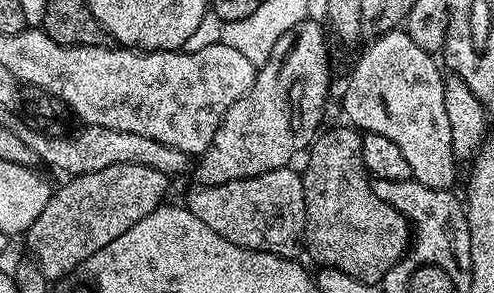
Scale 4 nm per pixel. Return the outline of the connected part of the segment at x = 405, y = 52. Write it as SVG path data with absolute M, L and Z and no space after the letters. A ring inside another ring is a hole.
M402 28L378 34L372 41L375 42L360 55L347 81L347 90L343 93L344 115L351 120L348 122L354 128L363 133L376 133L385 135L385 139L393 139L393 143L397 143L397 147L401 147L401 152L405 154L414 180L425 183L425 187L451 189L454 186L457 162L453 155L449 118L445 112L445 73L440 62L432 54L421 51L421 47L417 47L417 43L413 43L411 36Z

